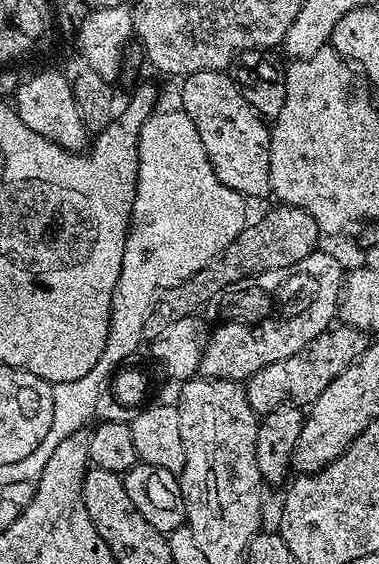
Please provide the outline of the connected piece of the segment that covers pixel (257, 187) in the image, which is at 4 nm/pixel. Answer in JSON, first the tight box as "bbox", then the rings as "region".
{"bbox":[179,71,272,195],"region":[[[199,71],[187,76],[179,84],[184,112],[194,121],[194,129],[198,129],[198,137],[202,137],[202,149],[206,149],[206,157],[222,185],[234,189],[239,195],[268,195],[270,191],[270,141],[272,132],[263,115],[259,115],[246,101],[239,83],[231,74],[222,71]]]}

